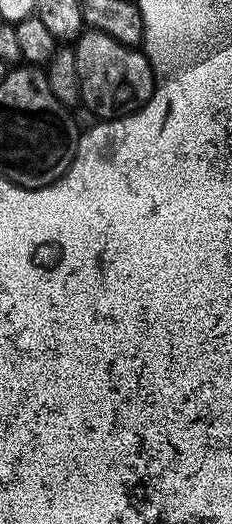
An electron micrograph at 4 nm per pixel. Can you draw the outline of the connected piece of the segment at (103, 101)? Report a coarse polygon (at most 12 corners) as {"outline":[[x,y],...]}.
{"outline":[[87,29],[73,51],[80,102],[95,119],[153,96],[141,49]]}

